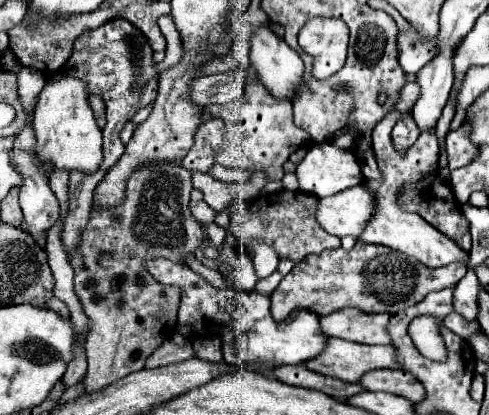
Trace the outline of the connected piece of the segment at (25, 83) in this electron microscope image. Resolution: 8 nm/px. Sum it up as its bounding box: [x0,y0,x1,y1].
[17,67,45,111]

